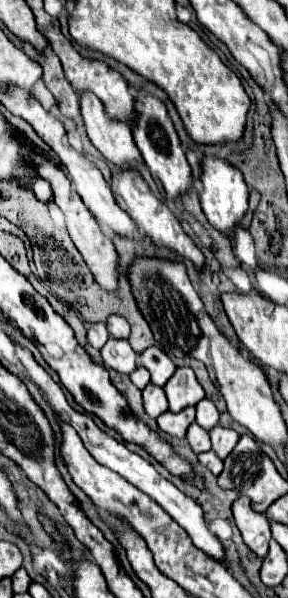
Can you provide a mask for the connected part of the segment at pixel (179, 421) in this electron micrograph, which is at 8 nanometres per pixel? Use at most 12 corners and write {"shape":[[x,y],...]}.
{"shape":[[195,407],[157,417],[159,429],[167,435],[185,437],[195,421]]}

